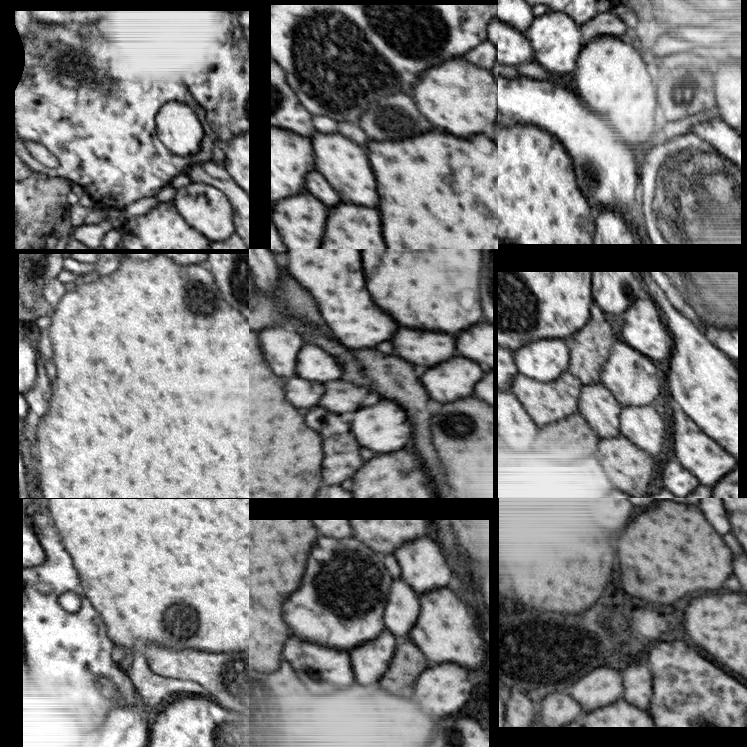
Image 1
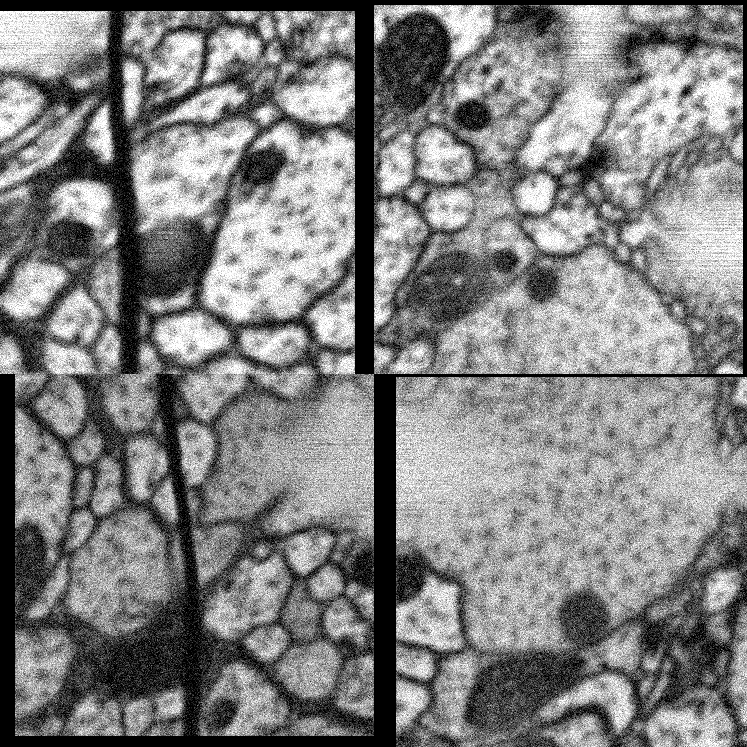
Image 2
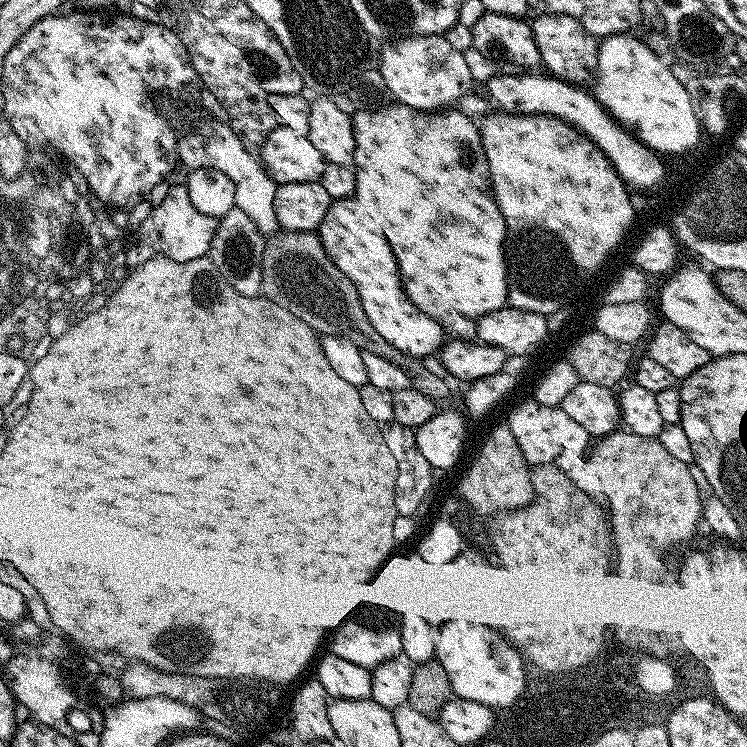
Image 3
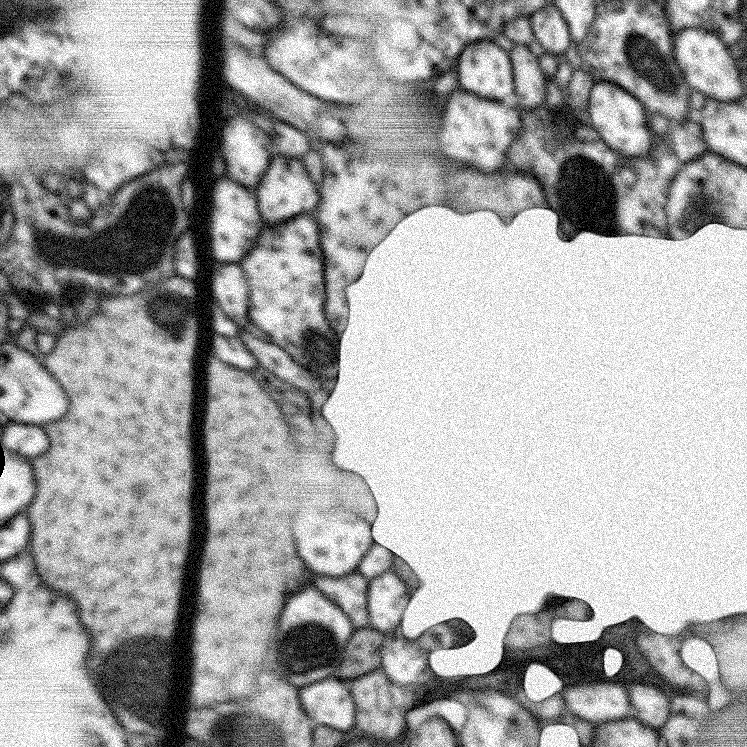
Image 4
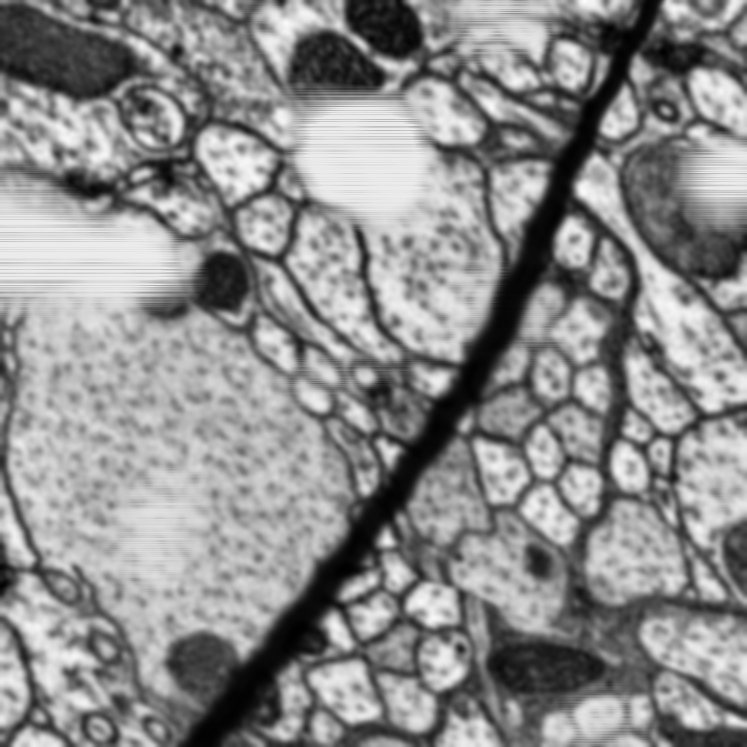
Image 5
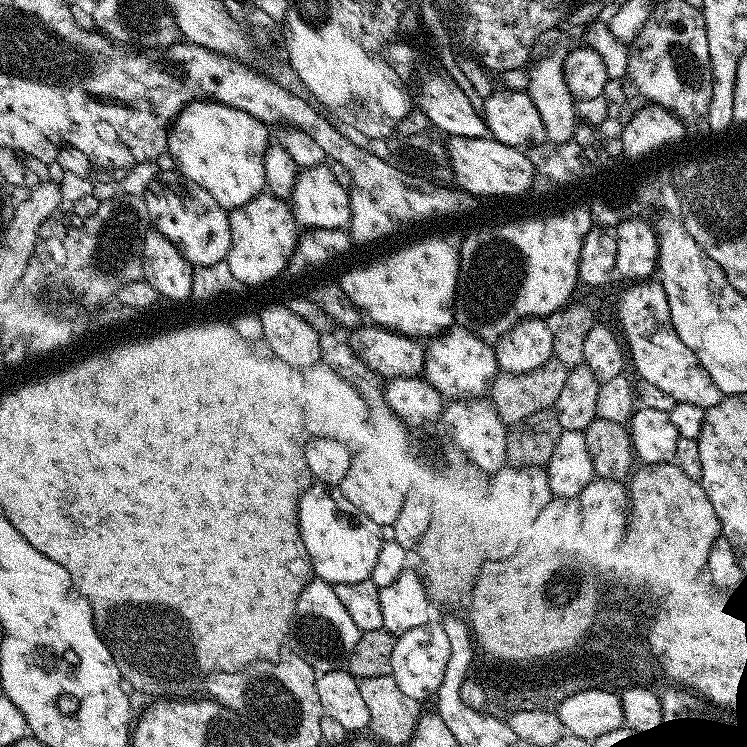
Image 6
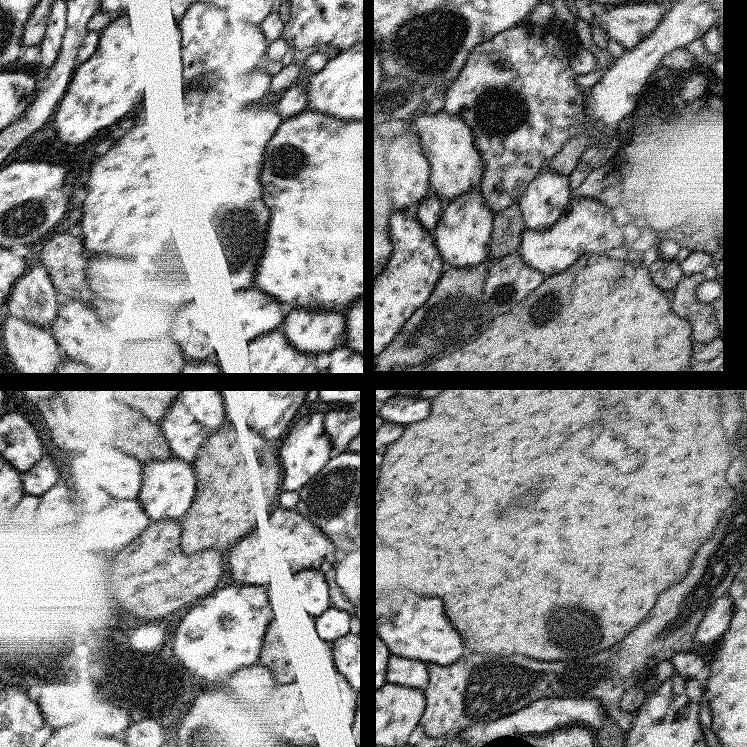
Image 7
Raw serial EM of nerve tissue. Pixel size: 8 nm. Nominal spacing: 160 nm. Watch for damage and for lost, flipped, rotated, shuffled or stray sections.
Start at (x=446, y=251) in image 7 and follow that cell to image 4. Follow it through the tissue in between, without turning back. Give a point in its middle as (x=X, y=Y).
(x=227, y=224)

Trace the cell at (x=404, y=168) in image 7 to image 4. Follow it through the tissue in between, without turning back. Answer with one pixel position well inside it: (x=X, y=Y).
(x=287, y=193)

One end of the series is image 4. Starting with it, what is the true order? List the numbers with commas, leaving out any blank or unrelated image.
4, 6, 5, 1, 3, 2, 7

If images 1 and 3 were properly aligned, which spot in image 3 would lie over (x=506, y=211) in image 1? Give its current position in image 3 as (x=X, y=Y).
(x=527, y=212)

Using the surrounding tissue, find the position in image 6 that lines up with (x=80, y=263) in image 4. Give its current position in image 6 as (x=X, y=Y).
(x=72, y=276)

